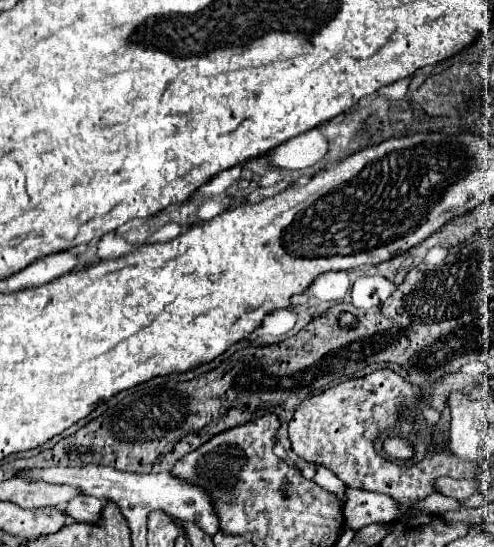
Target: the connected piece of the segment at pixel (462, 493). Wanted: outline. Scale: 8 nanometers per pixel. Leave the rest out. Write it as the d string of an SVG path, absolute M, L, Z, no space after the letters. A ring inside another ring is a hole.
M441 477L435 481L437 493L453 497L453 499L467 499L475 493L475 481L467 479L467 481L459 481L459 479L451 479L451 477Z

